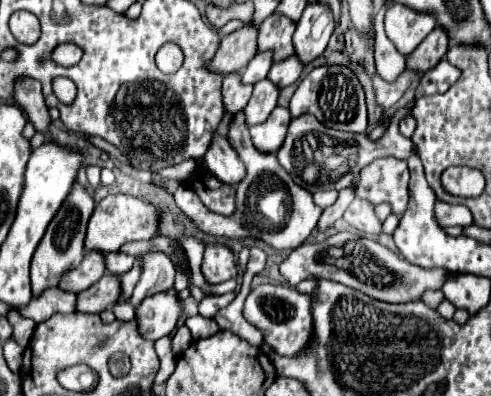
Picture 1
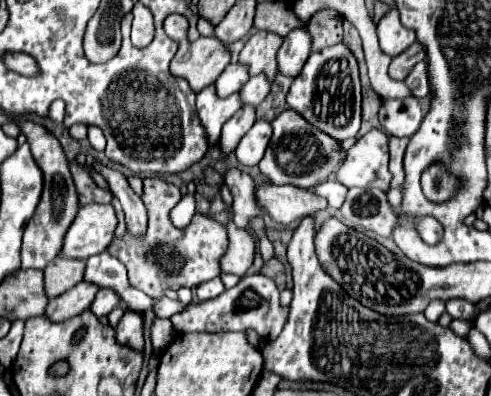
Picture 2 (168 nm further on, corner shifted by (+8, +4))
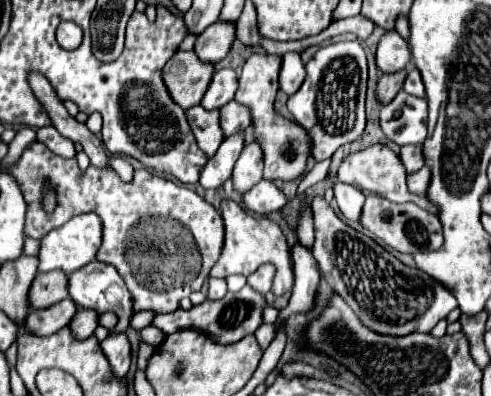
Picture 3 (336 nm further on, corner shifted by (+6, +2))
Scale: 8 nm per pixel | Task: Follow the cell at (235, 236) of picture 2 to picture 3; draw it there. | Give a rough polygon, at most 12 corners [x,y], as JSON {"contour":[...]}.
{"contour":[[222,200],[224,248],[210,276],[248,276],[272,264],[272,294],[292,288],[280,226]]}

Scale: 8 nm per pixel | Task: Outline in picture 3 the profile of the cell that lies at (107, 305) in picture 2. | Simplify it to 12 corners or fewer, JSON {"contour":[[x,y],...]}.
{"contour":[[78,310],[70,322],[74,338],[86,340],[98,326],[98,312]]}

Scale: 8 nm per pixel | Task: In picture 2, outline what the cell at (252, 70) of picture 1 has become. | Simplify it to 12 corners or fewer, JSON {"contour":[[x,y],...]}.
{"contour":[[228,64],[216,80],[216,92],[226,98],[248,82],[248,68]]}

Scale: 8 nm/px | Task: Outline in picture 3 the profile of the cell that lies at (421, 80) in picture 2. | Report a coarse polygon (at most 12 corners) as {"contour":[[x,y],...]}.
{"contour":[[408,68],[404,92],[424,96],[424,84],[420,72]]}

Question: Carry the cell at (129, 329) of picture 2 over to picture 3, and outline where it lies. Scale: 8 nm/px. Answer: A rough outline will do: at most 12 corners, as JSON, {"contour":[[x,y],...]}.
{"contour":[[126,334],[108,336],[100,346],[114,370],[124,378],[130,368]]}

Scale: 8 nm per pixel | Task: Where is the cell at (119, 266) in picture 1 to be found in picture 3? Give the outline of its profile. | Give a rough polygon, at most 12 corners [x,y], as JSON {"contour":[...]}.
{"contour":[[94,260],[68,278],[78,308],[114,312],[126,332],[132,298],[114,266]]}

